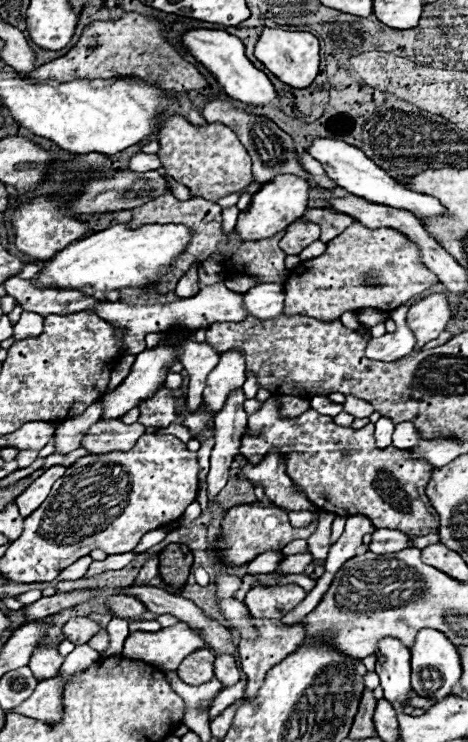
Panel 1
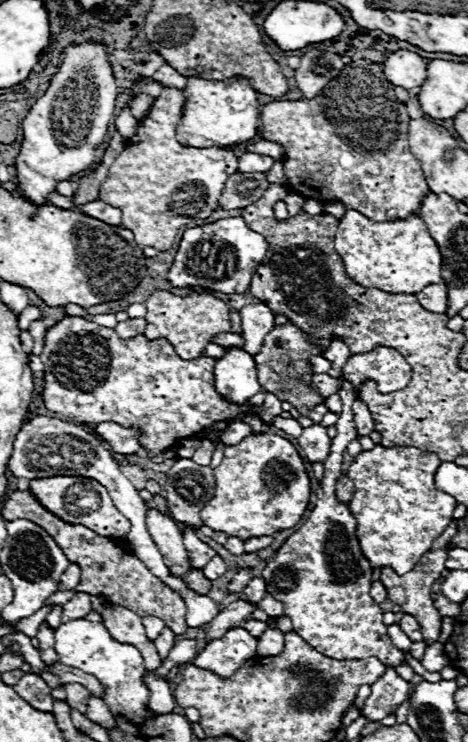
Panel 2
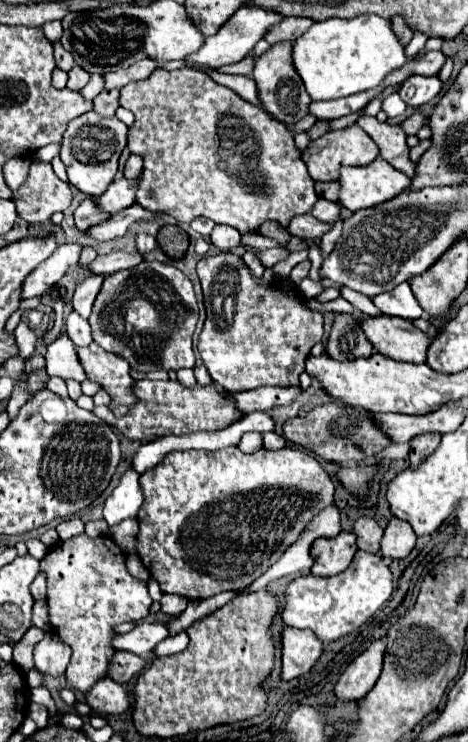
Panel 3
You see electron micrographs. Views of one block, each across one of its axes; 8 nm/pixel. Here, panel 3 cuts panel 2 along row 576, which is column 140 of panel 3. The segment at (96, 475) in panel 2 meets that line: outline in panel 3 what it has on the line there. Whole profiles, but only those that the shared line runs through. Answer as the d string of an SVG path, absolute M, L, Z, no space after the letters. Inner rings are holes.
M132 154L128 158L128 164L124 168L124 176L130 180L138 180L142 176L142 158L138 158L136 154Z

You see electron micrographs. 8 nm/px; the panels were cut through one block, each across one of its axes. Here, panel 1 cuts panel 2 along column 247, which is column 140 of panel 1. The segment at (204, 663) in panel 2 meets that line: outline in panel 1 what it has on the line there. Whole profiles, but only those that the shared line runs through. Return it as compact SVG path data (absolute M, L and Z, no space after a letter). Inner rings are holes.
M186 624L162 628L158 632L132 632L124 642L122 656L130 660L142 660L160 670L178 670L178 664L190 654L202 648L204 642Z

